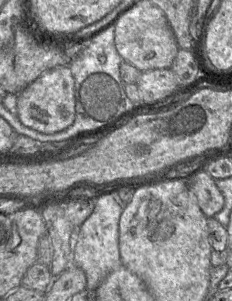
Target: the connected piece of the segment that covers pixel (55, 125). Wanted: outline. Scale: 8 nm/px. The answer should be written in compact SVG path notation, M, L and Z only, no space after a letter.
M69 65L47 70L17 94L17 116L28 128L44 134L65 130L75 120L75 83Z

